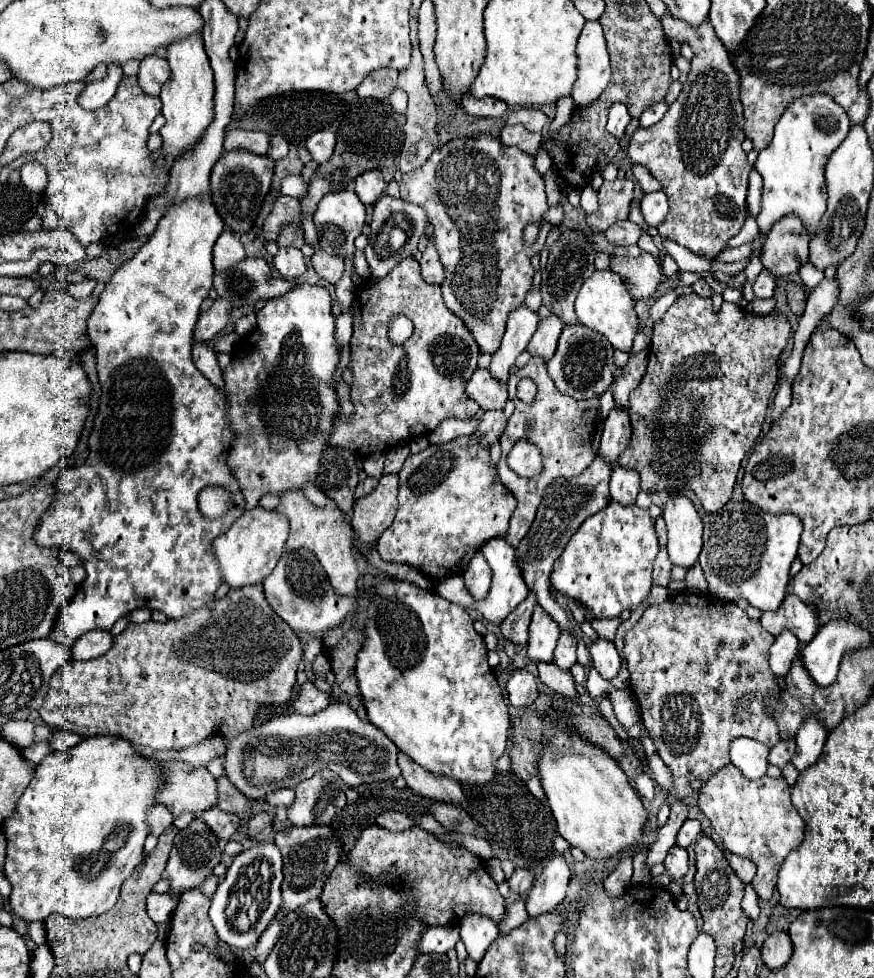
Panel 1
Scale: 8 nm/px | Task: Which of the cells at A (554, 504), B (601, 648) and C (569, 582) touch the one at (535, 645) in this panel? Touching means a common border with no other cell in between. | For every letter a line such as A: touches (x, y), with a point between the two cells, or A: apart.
A: touches (549, 616)
B: apart
C: apart

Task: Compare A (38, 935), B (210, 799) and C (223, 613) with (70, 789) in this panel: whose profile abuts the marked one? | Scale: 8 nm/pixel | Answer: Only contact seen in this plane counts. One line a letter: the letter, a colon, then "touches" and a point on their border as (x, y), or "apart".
A: touches (35, 921)
B: touches (164, 784)
C: touches (112, 734)

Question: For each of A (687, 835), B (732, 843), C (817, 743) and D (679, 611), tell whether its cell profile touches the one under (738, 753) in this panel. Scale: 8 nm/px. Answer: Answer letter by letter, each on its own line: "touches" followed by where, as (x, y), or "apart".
A: apart
B: touches (744, 774)
C: apart
D: touches (751, 738)

